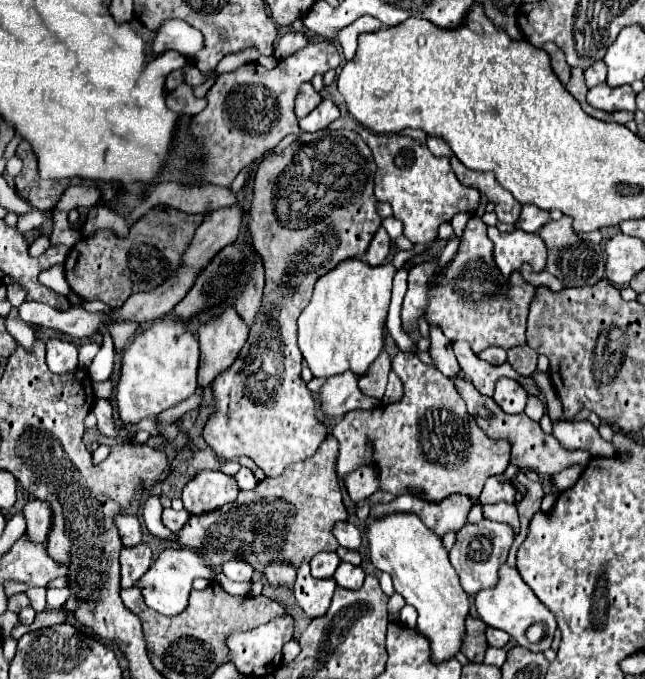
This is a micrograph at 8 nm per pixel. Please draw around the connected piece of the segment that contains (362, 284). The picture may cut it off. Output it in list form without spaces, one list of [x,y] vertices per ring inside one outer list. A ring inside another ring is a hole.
[[[437,238],[429,244],[413,246],[413,251],[401,250],[394,256],[391,264],[377,266],[377,268],[369,268],[363,260],[345,260],[345,264],[339,264],[337,268],[333,268],[333,272],[327,272],[325,276],[321,276],[321,280],[317,280],[313,298],[299,316],[299,350],[303,358],[307,360],[313,376],[329,378],[329,376],[343,374],[347,370],[351,370],[357,376],[367,374],[369,366],[383,350],[383,330],[385,330],[385,320],[387,320],[387,310],[389,310],[389,300],[391,300],[391,280],[395,272],[405,262],[412,260],[414,255],[417,256],[429,250],[435,242]]]

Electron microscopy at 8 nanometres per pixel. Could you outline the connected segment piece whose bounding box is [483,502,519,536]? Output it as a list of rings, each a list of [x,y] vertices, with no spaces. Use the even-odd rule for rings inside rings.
[[[507,502],[483,504],[483,514],[485,514],[485,518],[509,524],[513,528],[515,536],[519,534],[519,516],[517,516],[517,506],[515,504],[507,504]]]

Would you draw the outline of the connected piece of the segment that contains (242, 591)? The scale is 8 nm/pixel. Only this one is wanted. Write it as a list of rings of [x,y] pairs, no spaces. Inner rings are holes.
[[[218,573],[215,578],[214,582],[219,582],[223,589],[228,592],[229,594],[233,596],[246,596],[248,595],[251,585],[252,585],[252,580],[249,582],[233,582],[229,580],[224,574]]]

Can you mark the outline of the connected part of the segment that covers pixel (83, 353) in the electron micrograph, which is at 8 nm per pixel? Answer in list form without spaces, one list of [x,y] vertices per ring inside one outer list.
[[[87,342],[87,344],[83,344],[81,348],[79,348],[79,366],[85,366],[85,368],[89,368],[89,364],[91,364],[91,360],[95,358],[95,354],[99,352],[99,344],[97,342]]]

